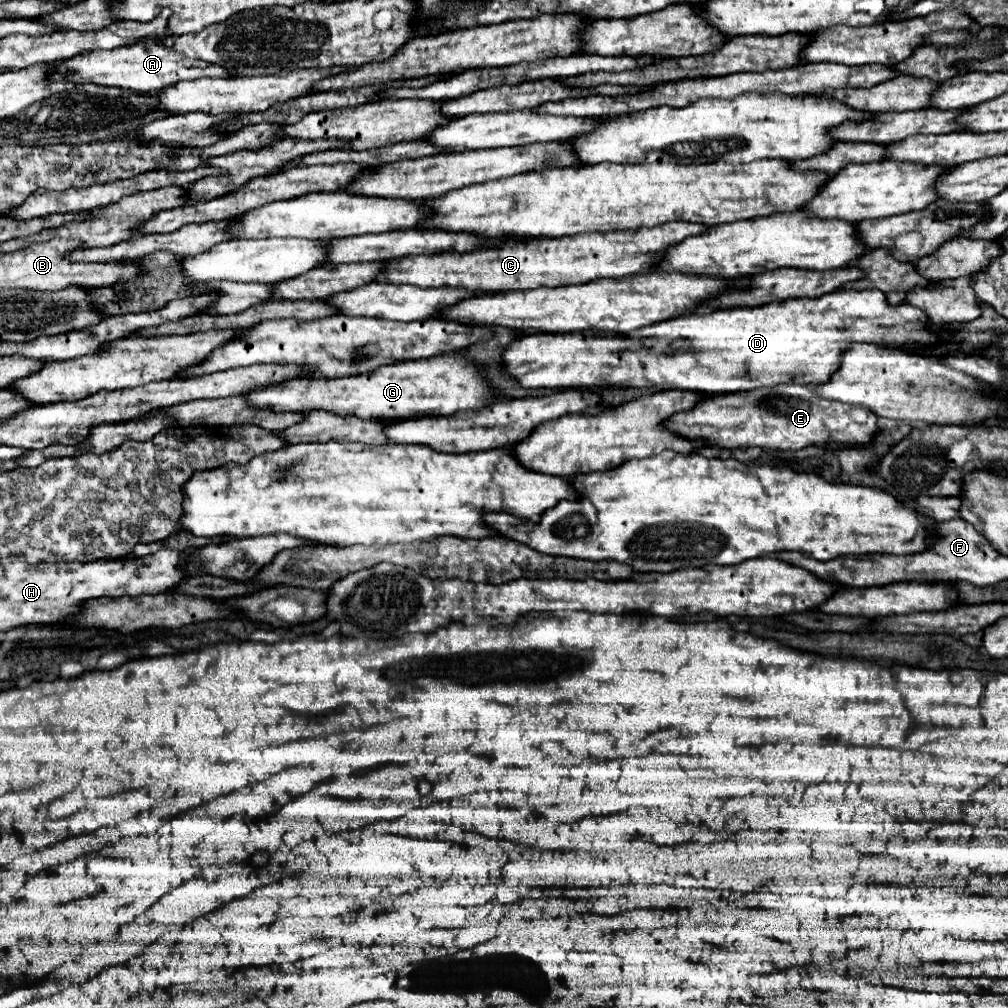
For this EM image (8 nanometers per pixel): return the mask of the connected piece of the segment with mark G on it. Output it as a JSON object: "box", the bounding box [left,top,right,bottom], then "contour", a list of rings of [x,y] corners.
{"box":[242,353,492,421],"contour":[[[460,353],[450,355],[438,355],[430,359],[418,359],[408,363],[396,363],[392,367],[380,367],[372,371],[372,375],[354,375],[348,379],[292,379],[292,383],[276,383],[276,387],[260,387],[260,391],[248,391],[242,395],[250,407],[256,409],[268,409],[274,413],[308,413],[316,409],[324,409],[328,413],[340,415],[340,417],[358,417],[368,421],[398,421],[398,419],[418,419],[424,415],[452,415],[456,411],[466,409],[480,409],[484,403],[492,397],[492,391],[484,379],[484,375],[472,365],[472,361],[464,359]]]}

